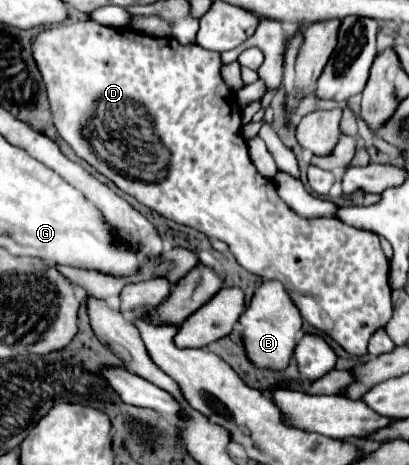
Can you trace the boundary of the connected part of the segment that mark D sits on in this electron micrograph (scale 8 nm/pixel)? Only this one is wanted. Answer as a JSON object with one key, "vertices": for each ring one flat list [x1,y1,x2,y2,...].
{"vertices":[[92,20,76,22,76,24,70,24,70,26,62,26,60,24,60,26,44,28,38,34,38,38,34,40,32,50,34,50,34,60,38,64,38,70,40,70,42,78,44,78,46,90,48,90,48,100,50,100,50,108,52,108,52,114,54,114,56,130,72,146,72,150,80,158,84,158,100,174,110,178,120,190,124,190,126,194,134,196,138,202,142,202,144,206,156,210,164,218,170,218,170,220,174,220,178,224,184,224,184,226,192,226,192,228,204,232,208,238,218,238,218,240,226,242,230,246,230,252,236,256,236,260,248,272,258,274,264,280,280,280,290,290,292,300,298,306,302,318,306,322,310,322,316,330,320,330,324,334,330,334,346,352,350,352,354,356,368,354,366,346,368,346,370,334,376,332,378,328,382,328,392,318,392,300,390,300,390,284,388,284,390,262,388,262,388,258,384,256,384,252,380,248,378,236,374,232,360,232,358,228,352,228,352,226,348,226,348,224,344,224,344,222,340,222,336,218,312,218,310,220,310,218,296,216,296,212,292,212,284,204,284,200,280,200,280,196,276,194,274,182,270,182,264,176,260,176,256,172,256,166,252,164,252,160,248,156,246,140,242,138,242,132,238,132,238,128,242,130,242,116,238,116,238,106,236,106,234,92,224,84,224,80,220,76,222,62,220,62,220,54,218,52,200,48,198,44,184,46,184,44,180,44,172,36,158,38,158,36,132,32,130,28,100,26,100,24,92,22]]}

